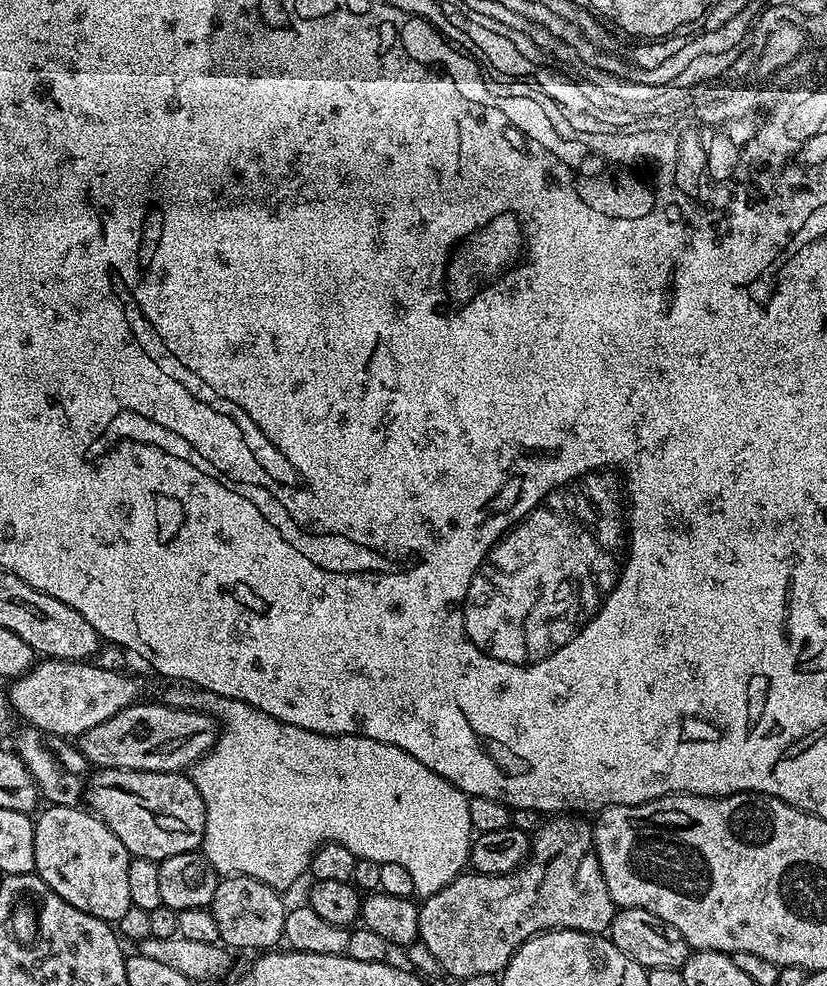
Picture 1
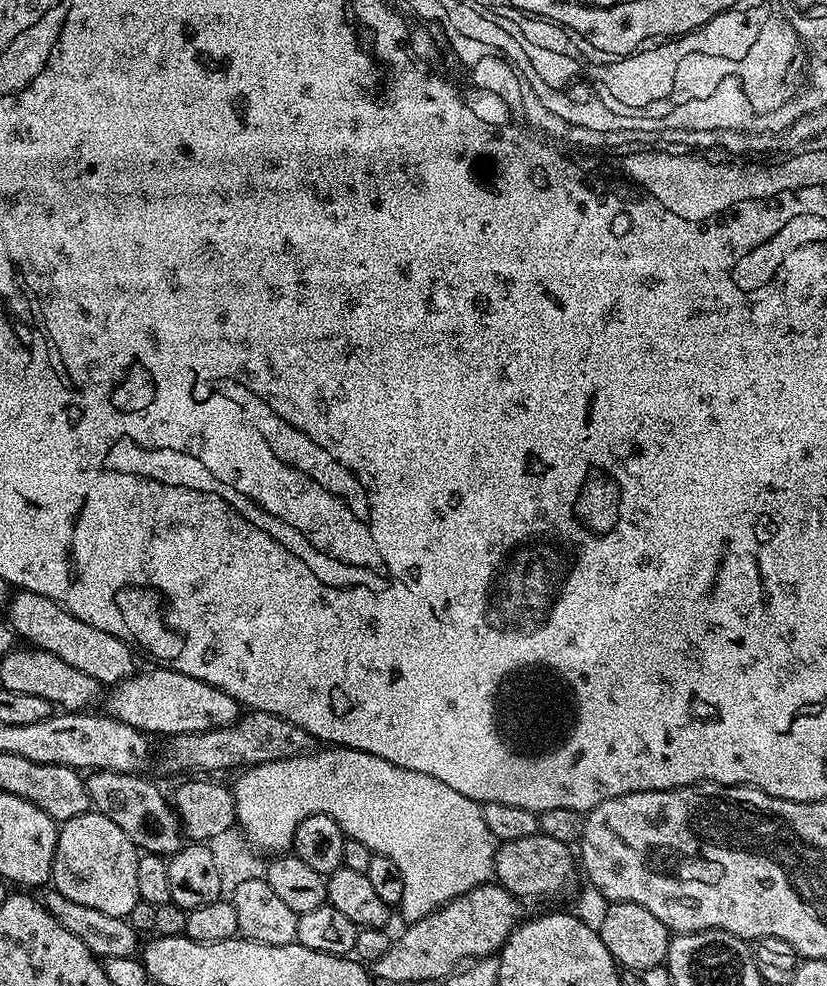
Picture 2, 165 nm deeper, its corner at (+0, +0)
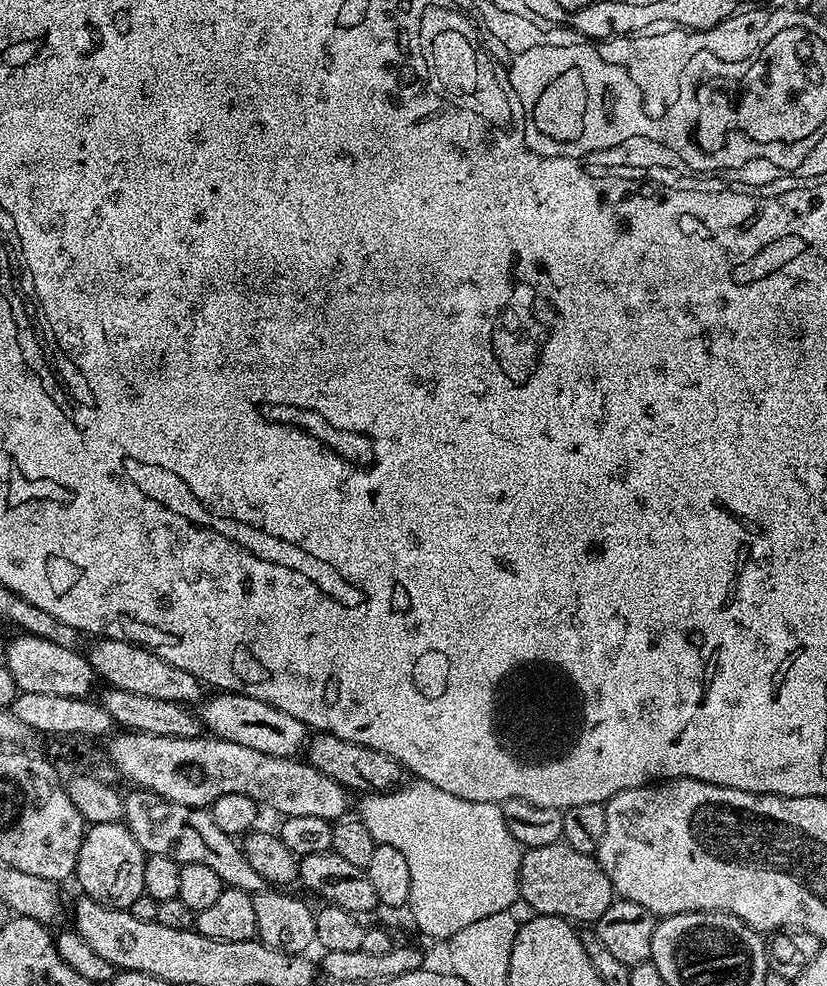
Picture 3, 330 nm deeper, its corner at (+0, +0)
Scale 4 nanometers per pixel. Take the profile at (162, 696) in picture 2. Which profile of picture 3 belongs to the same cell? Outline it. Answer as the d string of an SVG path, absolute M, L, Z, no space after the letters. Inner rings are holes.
M217 691L206 700L198 708L200 722L218 740L238 742L238 746L250 746L250 750L262 750L262 754L271 756L295 757L299 753L296 751L299 748L301 751L309 739L309 729L301 720L294 718L294 714L286 714L286 710L278 710L258 698Z

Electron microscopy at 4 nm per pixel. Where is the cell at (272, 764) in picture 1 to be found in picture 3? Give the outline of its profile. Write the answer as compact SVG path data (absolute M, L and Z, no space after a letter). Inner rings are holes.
M412 783L416 784L409 788L401 786L391 792L361 795L358 818L366 830L370 830L377 844L402 850L406 863L410 865L410 898L406 912L412 915L417 930L436 940L447 942L466 926L473 925L490 914L509 911L513 907L511 904L517 903L520 894L520 863L525 849L506 827L506 818L500 804L474 802L446 794L446 790L438 790L438 786L433 784Z

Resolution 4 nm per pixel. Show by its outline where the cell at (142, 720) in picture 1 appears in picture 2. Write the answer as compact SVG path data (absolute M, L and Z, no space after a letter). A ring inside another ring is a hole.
M248 710L235 720L229 728L215 728L205 732L187 732L181 736L167 737L161 752L160 764L168 772L188 772L184 774L216 774L227 768L243 770L256 764L275 760L289 760L291 756L302 756L313 747L314 737L306 730L294 726L281 716L269 712Z

